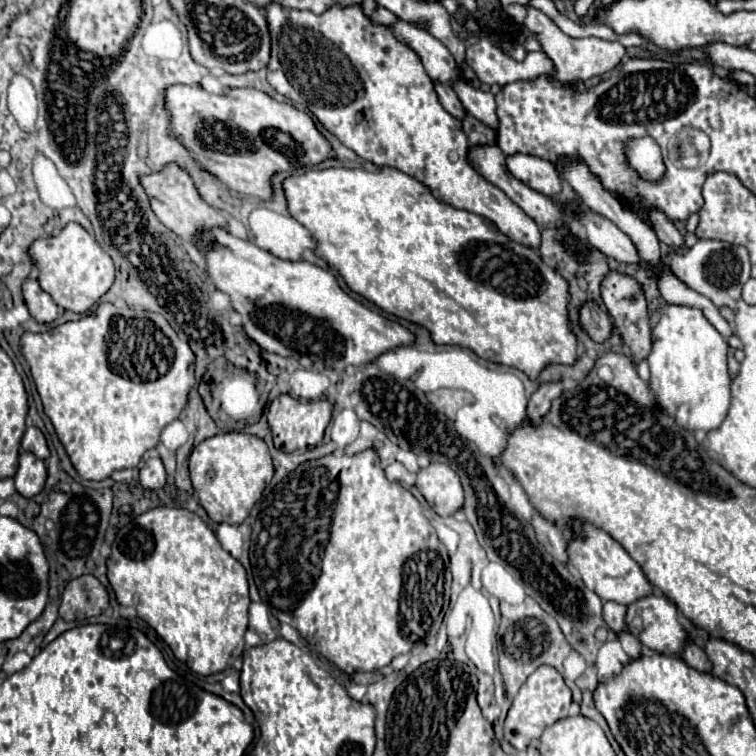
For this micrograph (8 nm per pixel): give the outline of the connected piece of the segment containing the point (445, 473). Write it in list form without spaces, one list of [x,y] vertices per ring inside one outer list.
[[[430,463],[426,469],[420,469],[416,487],[440,517],[450,517],[464,505],[460,479],[448,465]]]

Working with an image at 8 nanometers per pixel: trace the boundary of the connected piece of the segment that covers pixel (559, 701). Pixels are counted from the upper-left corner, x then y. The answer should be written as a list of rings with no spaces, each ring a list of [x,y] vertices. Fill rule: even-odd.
[[[538,667],[526,681],[524,681],[524,687],[520,687],[510,711],[508,711],[508,717],[504,721],[504,735],[506,739],[516,747],[516,749],[526,749],[530,745],[530,741],[534,739],[540,739],[542,731],[556,723],[558,719],[564,719],[568,717],[568,709],[572,705],[572,691],[570,687],[564,683],[562,675],[554,669],[554,667]]]

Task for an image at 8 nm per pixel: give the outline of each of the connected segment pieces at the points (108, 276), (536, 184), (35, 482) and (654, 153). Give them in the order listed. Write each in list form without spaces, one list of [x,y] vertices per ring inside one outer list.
[[[68,223],[58,235],[38,239],[30,247],[34,263],[40,267],[40,285],[54,299],[56,305],[74,311],[86,313],[98,299],[108,293],[114,283],[114,263],[108,253],[100,249],[96,239],[78,223]]]
[[[512,155],[506,157],[510,173],[530,189],[544,195],[558,195],[562,191],[562,175],[554,163],[534,155]]]
[[[20,451],[18,457],[18,471],[14,475],[16,491],[22,497],[34,497],[40,493],[46,481],[46,465],[42,459],[36,459],[36,455],[28,451]]]
[[[652,137],[632,139],[626,149],[630,165],[650,181],[658,181],[664,175],[664,163],[660,155],[660,147]]]

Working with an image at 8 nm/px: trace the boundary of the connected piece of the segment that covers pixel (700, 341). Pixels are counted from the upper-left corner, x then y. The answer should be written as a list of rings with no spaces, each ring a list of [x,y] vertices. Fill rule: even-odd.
[[[672,303],[662,305],[658,309],[658,321],[652,327],[652,351],[646,361],[650,365],[650,389],[678,425],[690,431],[712,431],[720,427],[730,407],[728,343],[704,319],[700,309]]]

